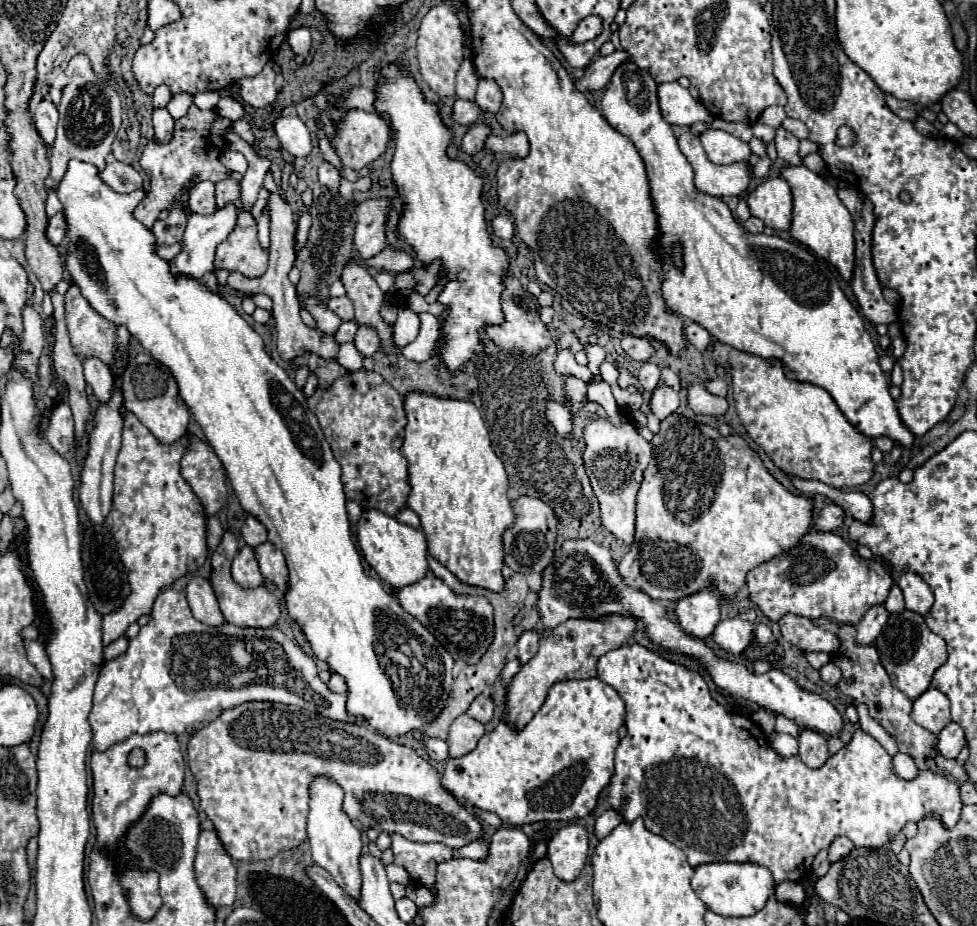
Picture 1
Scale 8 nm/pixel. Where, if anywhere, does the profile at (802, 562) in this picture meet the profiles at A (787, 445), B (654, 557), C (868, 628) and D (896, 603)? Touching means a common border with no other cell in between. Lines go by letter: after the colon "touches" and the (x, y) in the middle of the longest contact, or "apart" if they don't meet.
A: apart
B: touches (775, 556)
C: touches (868, 609)
D: touches (889, 590)

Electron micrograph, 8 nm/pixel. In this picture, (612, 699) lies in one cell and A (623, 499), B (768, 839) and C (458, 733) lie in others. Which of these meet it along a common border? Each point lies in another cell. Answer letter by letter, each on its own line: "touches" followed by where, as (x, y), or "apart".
A: apart
B: touches (617, 693)
C: touches (468, 751)

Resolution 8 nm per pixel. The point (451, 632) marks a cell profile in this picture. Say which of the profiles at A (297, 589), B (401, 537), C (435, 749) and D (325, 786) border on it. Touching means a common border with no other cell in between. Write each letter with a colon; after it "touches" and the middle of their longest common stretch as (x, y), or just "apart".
A: touches (425, 627)
B: touches (412, 583)
C: apart
D: apart

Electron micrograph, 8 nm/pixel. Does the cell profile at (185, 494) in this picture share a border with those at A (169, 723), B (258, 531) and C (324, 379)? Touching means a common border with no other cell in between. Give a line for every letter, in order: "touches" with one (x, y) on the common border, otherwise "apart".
A: touches (157, 596)
B: apart
C: apart

